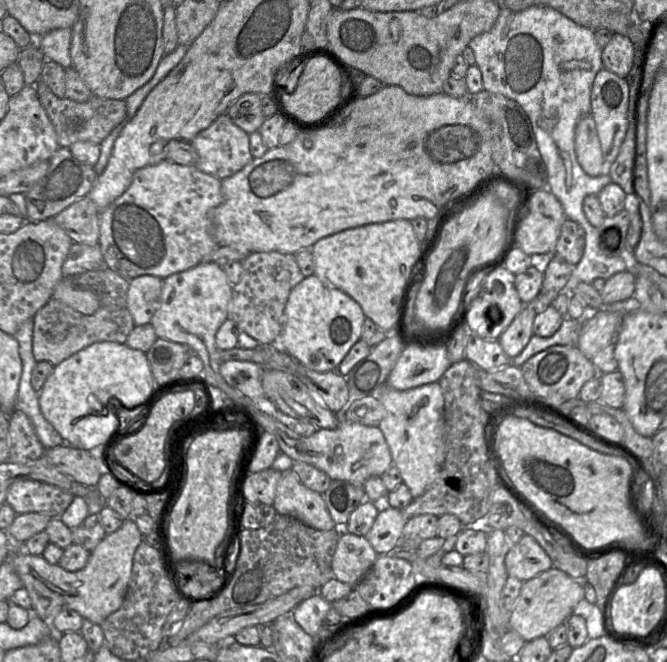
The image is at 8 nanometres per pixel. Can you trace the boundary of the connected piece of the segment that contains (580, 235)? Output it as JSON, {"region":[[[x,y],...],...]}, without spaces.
{"region":[[[566,219],[552,256],[559,256],[571,265],[576,265],[582,258],[585,247],[585,232],[576,222]]]}

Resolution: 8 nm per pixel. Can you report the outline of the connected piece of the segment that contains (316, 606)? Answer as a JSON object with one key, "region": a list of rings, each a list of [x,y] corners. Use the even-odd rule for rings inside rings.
{"region":[[[319,593],[302,601],[291,612],[296,623],[310,636],[316,636],[324,618],[331,608],[331,604]]]}

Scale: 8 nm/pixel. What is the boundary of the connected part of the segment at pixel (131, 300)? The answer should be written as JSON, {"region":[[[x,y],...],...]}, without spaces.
{"region":[[[141,275],[129,280],[127,307],[135,326],[150,323],[159,308],[162,279],[153,275]]]}

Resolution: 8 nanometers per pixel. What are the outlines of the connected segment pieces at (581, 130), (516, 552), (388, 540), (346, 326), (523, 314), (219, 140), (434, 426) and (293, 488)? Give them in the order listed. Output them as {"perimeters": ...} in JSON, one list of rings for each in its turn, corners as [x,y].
{"perimeters":[[[[592,115],[582,117],[574,131],[574,149],[583,171],[592,177],[608,175],[608,164],[602,154]]],[[[524,534],[508,551],[505,566],[509,576],[524,582],[552,568],[553,564],[539,543],[532,536]]],[[[389,507],[379,512],[365,536],[378,556],[392,554],[396,551],[397,541],[406,522],[401,510]]],[[[312,274],[304,277],[289,293],[278,344],[294,360],[313,371],[333,371],[360,339],[364,319],[354,299]]],[[[525,304],[499,337],[501,347],[511,359],[521,353],[534,335],[533,322],[536,315],[537,308],[533,304]]],[[[227,113],[216,118],[206,129],[199,132],[190,143],[198,154],[195,167],[220,180],[234,175],[253,159],[250,152],[249,134],[236,126]]],[[[438,382],[424,384],[412,389],[399,391],[385,384],[378,395],[379,402],[384,407],[384,417],[378,424],[389,447],[393,465],[400,472],[412,498],[420,497],[438,477],[446,455],[446,426],[444,419],[444,398]]],[[[291,469],[282,472],[272,506],[277,513],[291,516],[316,530],[328,531],[336,527],[323,495],[304,486]]]]}

